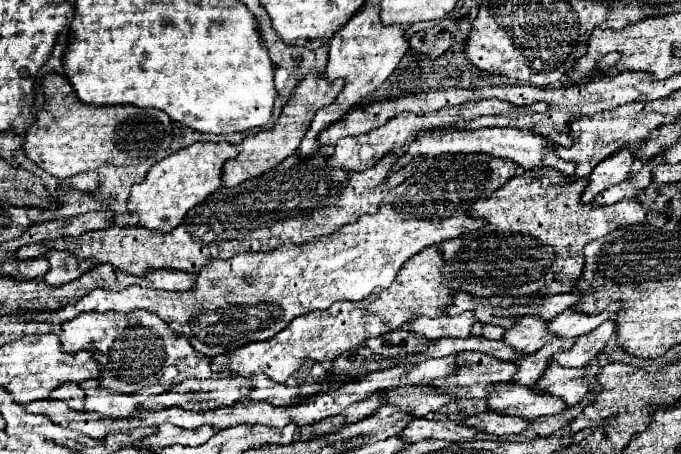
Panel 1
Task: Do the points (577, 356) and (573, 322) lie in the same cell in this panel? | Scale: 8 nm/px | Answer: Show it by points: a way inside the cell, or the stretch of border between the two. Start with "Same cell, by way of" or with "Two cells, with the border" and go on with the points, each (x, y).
Two cells, with the border (575, 339), (581, 337), (583, 334), (591, 333), (594, 329), (597, 329), (603, 322), (613, 320)

